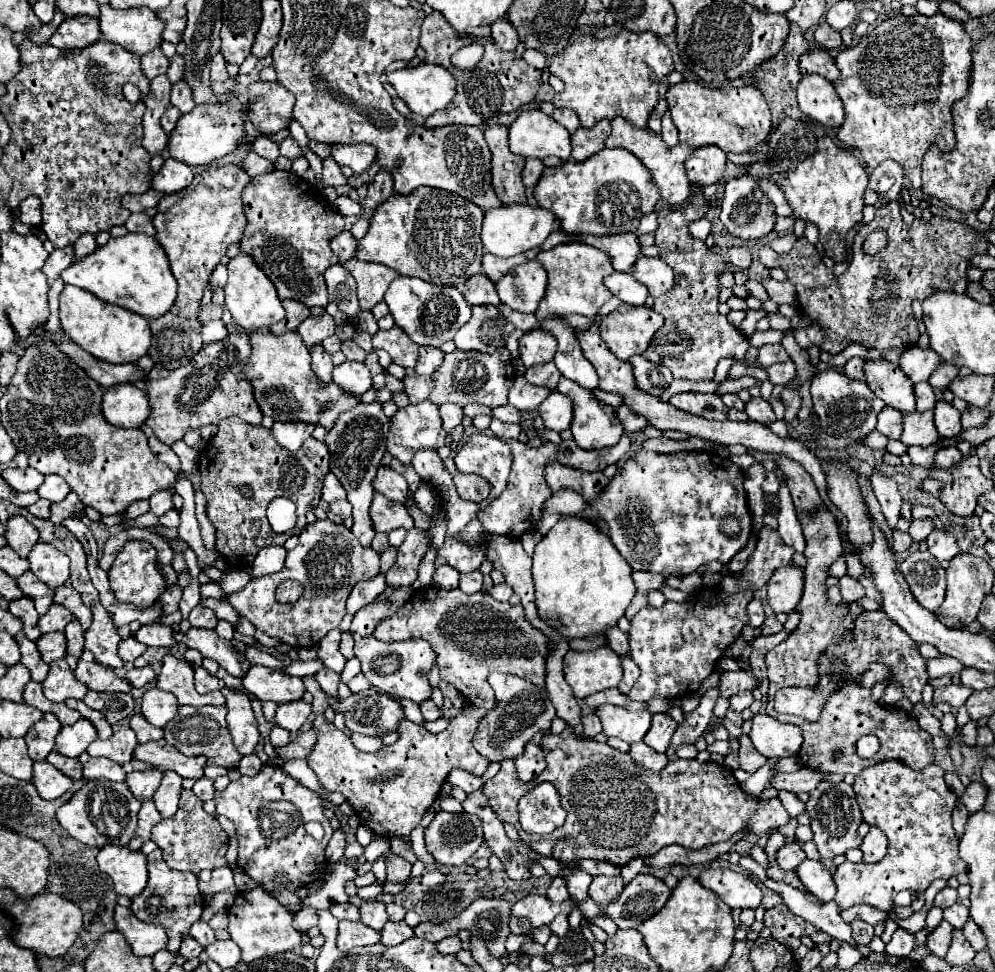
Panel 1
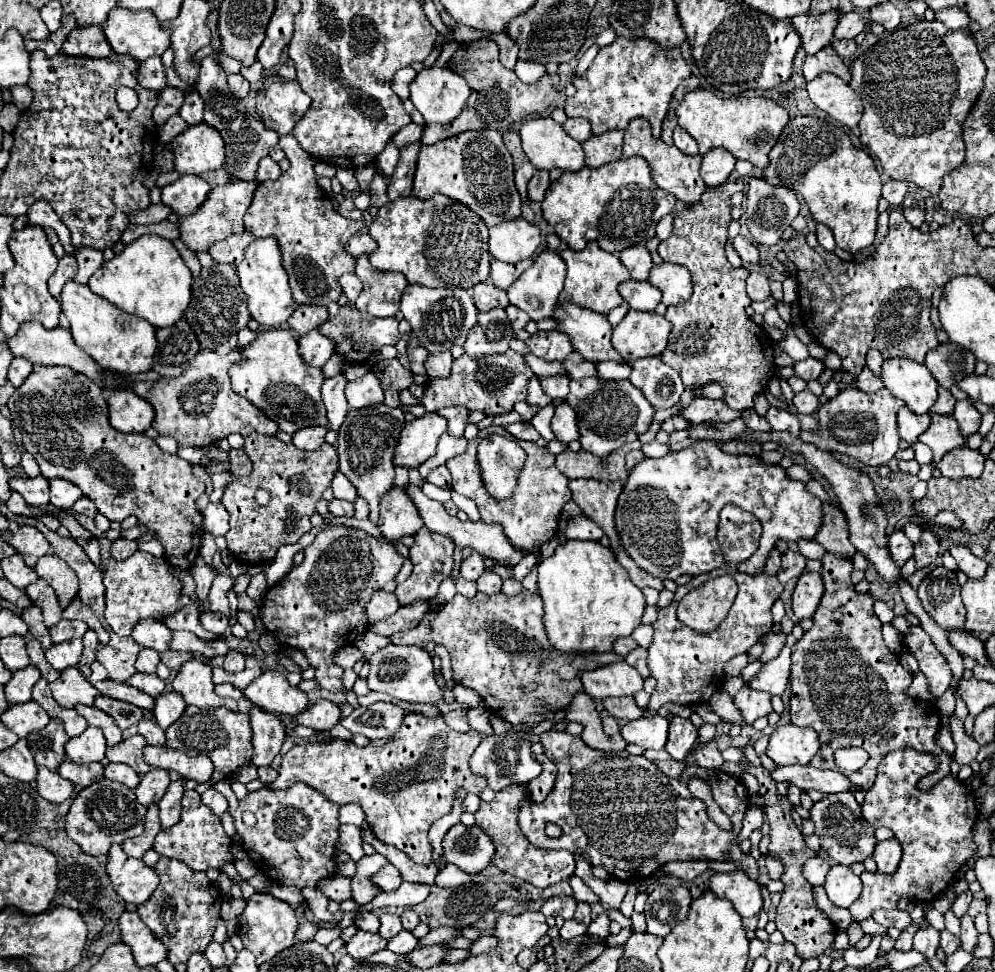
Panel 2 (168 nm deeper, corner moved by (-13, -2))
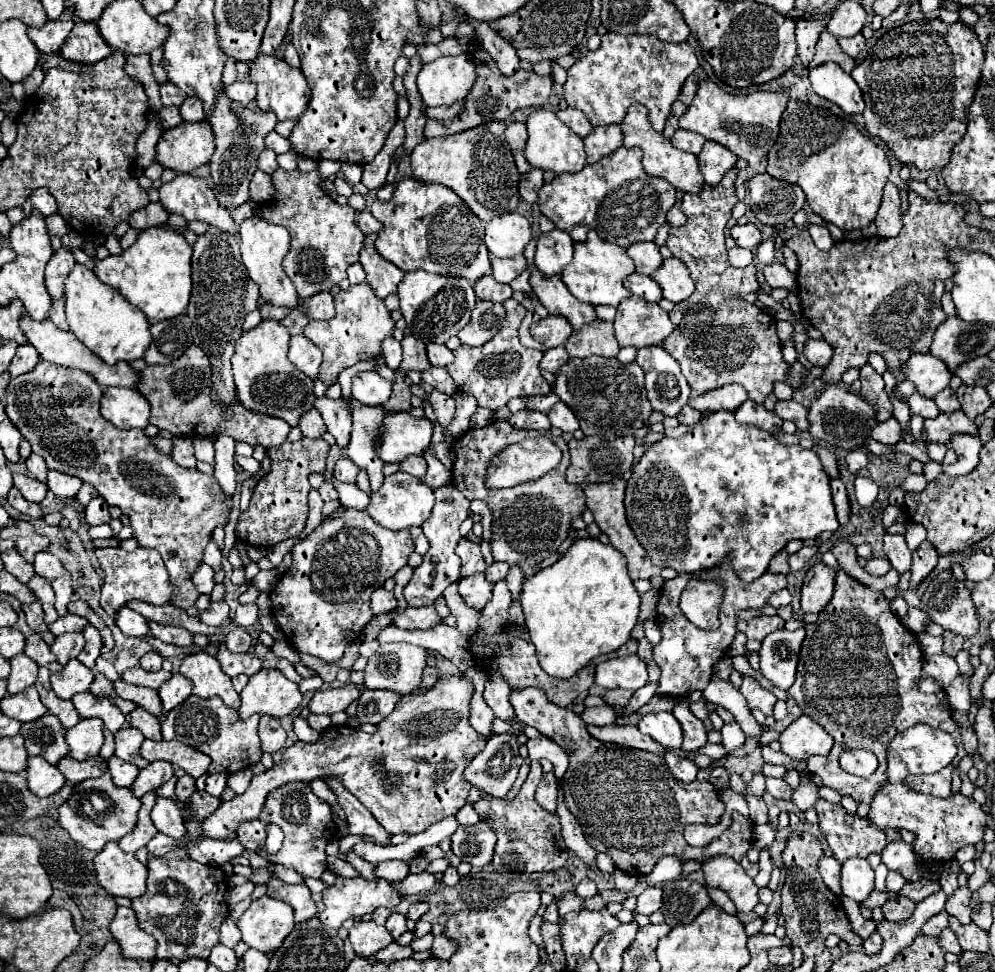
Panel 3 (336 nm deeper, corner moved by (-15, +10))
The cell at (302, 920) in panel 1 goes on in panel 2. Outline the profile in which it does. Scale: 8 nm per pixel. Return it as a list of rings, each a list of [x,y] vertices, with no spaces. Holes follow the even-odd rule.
[[[302,915],[298,917],[298,929],[296,929],[296,939],[298,941],[310,941],[316,935],[316,931],[318,931],[316,923],[304,919]]]

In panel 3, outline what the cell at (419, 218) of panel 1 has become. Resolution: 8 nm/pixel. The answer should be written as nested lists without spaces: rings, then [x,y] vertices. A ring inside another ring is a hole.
[[[402,179],[388,203],[374,201],[372,215],[384,225],[378,233],[378,253],[402,271],[424,269],[428,273],[464,277],[478,281],[492,273],[490,253],[484,247],[484,223],[448,187],[426,185],[416,179]]]

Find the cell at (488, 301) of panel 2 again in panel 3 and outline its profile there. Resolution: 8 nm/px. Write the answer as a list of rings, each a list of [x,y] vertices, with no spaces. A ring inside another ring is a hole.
[[[492,275],[478,279],[474,291],[478,299],[486,299],[486,301],[506,301],[508,297],[512,297],[512,287],[498,283]]]

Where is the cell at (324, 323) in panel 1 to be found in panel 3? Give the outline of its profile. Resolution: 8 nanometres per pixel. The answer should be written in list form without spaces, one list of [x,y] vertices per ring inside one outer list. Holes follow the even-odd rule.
[[[296,335],[290,339],[290,351],[288,351],[290,361],[304,371],[310,379],[316,379],[318,367],[322,363],[322,351],[304,335]]]

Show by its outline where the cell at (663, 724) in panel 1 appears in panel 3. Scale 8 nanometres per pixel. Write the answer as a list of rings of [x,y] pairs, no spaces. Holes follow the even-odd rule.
[[[678,699],[672,713],[682,725],[684,731],[684,741],[682,741],[682,751],[696,751],[706,743],[706,729],[704,723],[690,711],[690,703],[686,699]]]

